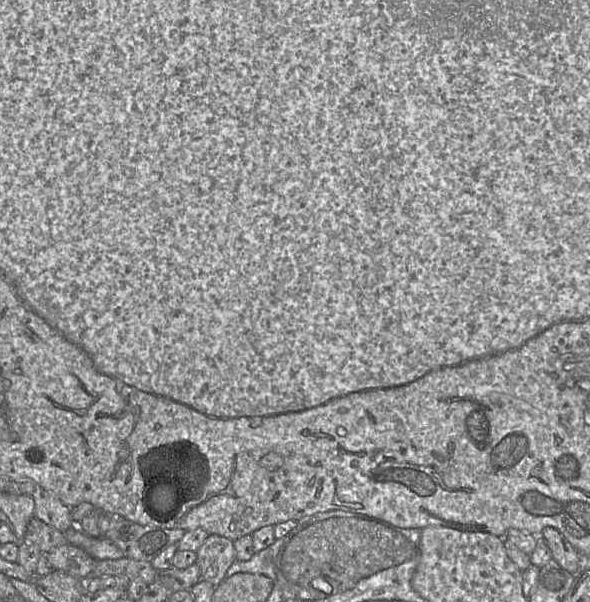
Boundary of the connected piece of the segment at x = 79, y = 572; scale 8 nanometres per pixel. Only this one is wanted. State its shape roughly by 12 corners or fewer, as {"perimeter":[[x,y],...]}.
{"perimeter":[[70,543],[50,550],[55,570],[92,576],[96,559]]}

